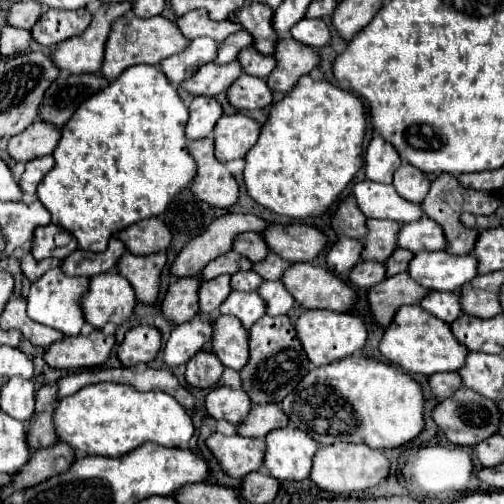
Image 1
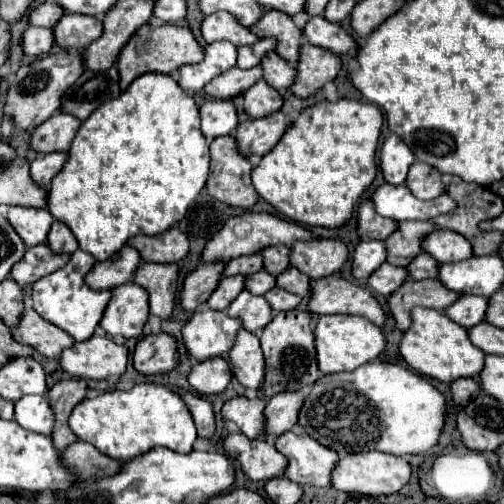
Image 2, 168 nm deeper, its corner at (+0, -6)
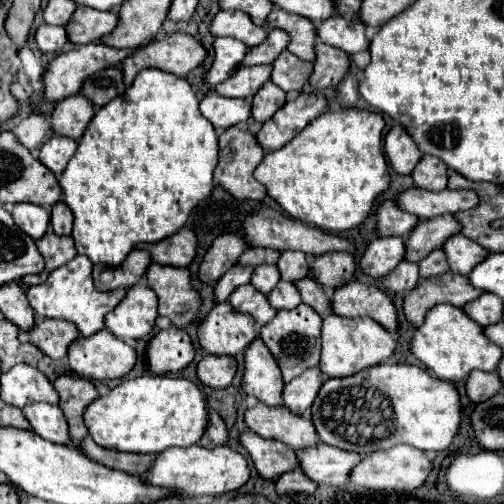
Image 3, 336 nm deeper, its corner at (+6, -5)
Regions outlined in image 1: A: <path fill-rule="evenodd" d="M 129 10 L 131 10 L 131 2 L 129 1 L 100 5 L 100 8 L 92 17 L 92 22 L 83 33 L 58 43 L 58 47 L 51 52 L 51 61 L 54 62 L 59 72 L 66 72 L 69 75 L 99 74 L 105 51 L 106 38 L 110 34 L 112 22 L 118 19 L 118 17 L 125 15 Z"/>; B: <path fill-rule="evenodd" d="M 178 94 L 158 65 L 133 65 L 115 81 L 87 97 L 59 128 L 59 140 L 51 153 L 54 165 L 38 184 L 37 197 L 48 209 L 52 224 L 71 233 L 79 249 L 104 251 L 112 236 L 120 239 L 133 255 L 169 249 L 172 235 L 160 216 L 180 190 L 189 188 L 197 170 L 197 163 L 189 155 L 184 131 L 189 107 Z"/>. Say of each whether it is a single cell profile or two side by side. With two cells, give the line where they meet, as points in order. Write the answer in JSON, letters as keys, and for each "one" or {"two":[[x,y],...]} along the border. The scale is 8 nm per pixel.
{"A":"one","B":{"two":[[159,217],[154,215],[141,218],[125,228],[121,228],[115,235]]}}

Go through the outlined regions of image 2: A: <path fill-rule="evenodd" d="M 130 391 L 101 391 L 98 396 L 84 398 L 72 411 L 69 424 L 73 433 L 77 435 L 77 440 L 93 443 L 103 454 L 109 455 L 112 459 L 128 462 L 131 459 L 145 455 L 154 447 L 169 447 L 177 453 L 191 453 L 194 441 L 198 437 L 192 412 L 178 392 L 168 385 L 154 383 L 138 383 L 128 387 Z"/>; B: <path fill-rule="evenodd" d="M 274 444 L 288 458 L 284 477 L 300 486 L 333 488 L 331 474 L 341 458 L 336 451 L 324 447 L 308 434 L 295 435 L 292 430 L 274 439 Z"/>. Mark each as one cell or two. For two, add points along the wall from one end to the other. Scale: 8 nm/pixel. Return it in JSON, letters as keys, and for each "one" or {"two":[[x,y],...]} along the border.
{"A":"one","B":"one"}

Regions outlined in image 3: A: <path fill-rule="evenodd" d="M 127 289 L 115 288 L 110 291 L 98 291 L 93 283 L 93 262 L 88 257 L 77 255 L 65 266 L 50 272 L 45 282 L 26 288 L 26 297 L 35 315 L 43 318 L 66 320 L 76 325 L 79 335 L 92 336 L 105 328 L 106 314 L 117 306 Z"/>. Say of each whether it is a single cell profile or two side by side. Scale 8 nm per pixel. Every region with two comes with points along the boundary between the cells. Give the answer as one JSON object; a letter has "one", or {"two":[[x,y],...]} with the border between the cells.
{"A":"one"}

